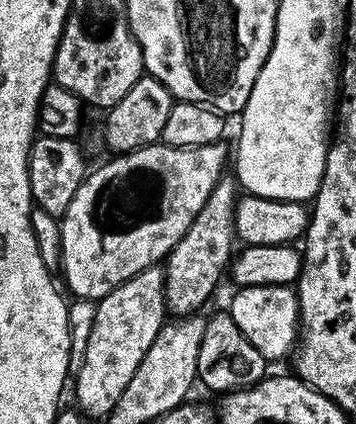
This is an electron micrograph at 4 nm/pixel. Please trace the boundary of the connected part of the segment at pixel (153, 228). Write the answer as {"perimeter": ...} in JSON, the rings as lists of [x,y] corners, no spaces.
{"perimeter":[[[158,142],[143,146],[134,152],[122,152],[114,155],[109,158],[113,160],[107,161],[102,168],[97,168],[94,172],[92,169],[86,175],[85,181],[79,186],[79,190],[75,190],[75,198],[71,198],[71,206],[59,218],[61,226],[61,266],[59,272],[60,275],[65,275],[65,284],[74,292],[72,295],[79,300],[96,302],[103,299],[107,294],[111,294],[111,290],[115,290],[123,282],[135,278],[135,274],[160,265],[168,256],[169,251],[179,242],[179,238],[183,238],[183,234],[187,234],[191,222],[195,222],[195,214],[199,214],[199,210],[203,210],[203,202],[207,202],[207,198],[211,198],[211,190],[215,190],[215,186],[221,181],[221,177],[226,175],[225,159],[228,156],[230,159],[231,148],[230,145],[228,148],[225,142],[195,146],[194,148],[176,148],[170,144]]]}

